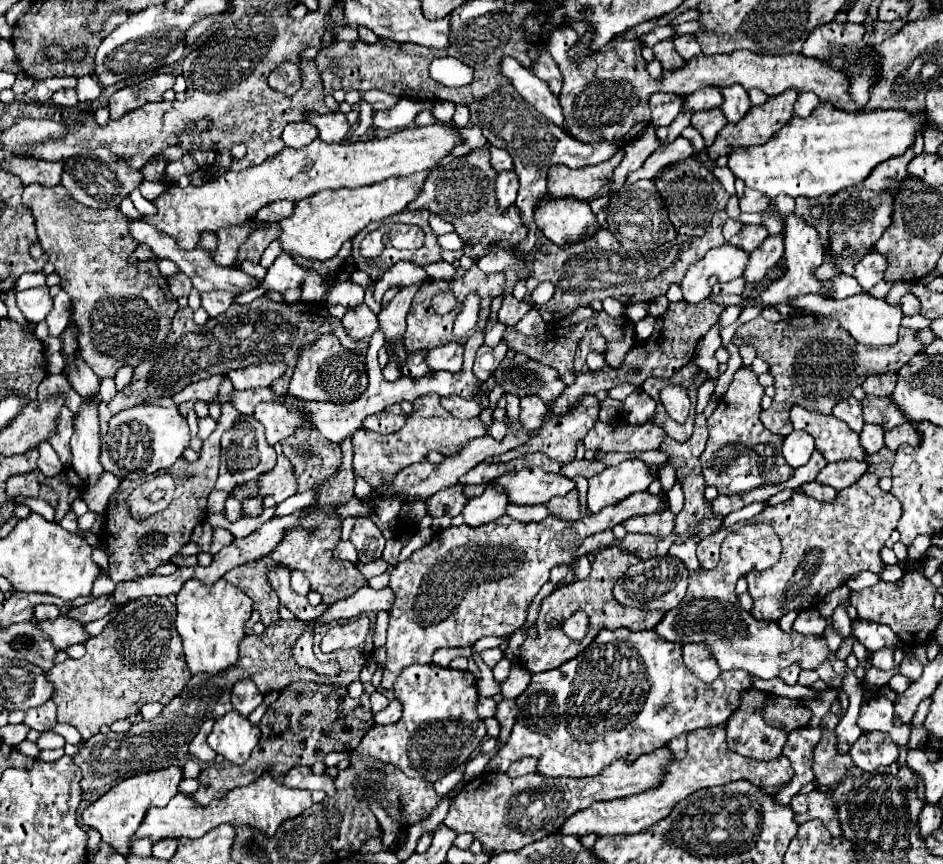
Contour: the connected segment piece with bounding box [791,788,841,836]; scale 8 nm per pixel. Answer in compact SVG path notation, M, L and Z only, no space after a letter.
M815 788L807 796L797 794L797 796L793 796L791 806L795 810L797 824L817 818L825 824L825 828L831 832L831 836L841 836L841 824L839 824L839 816L837 816L837 808L835 808L831 790L823 792L819 788Z

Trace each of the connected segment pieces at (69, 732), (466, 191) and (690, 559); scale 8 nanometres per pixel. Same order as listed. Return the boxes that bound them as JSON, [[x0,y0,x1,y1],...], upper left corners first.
[[55,724,83,746],[409,144,527,246],[669,540,701,572]]

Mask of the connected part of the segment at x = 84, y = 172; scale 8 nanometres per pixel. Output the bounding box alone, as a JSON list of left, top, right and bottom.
[61,148,145,210]

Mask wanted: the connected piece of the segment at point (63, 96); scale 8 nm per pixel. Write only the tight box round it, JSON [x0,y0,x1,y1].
[53,90,79,108]

